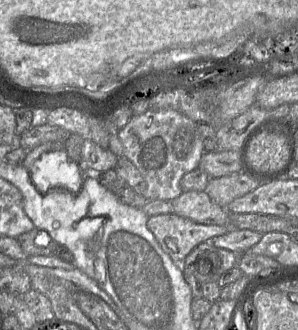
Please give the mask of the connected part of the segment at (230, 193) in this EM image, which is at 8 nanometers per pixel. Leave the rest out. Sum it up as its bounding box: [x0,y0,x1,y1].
[204,171,259,208]

